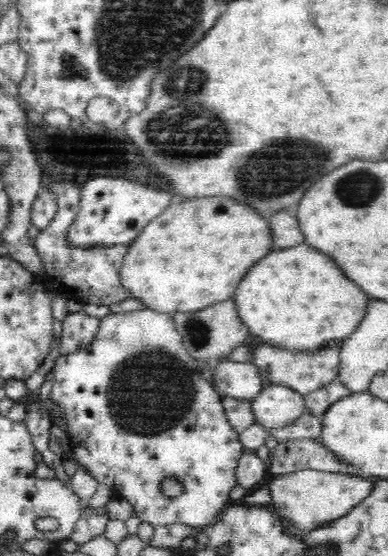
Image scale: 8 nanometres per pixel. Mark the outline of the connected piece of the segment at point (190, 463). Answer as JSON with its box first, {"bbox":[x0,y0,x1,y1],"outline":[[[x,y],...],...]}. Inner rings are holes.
{"bbox":[51,309,242,527],"outline":[[[117,309],[107,317],[99,318],[97,335],[89,345],[80,351],[59,356],[52,367],[53,379],[51,398],[60,405],[66,414],[67,435],[71,441],[72,451],[75,452],[75,461],[83,464],[91,471],[98,483],[106,483],[114,496],[127,500],[134,507],[134,515],[141,521],[152,526],[171,525],[173,523],[185,524],[192,527],[213,525],[217,517],[231,504],[229,495],[237,484],[236,469],[242,454],[242,443],[239,434],[231,427],[226,417],[222,398],[215,393],[213,386],[207,380],[202,364],[188,354],[185,350],[181,336],[177,333],[171,313],[161,313],[151,309],[121,313]],[[165,476],[177,476],[183,482],[184,489],[177,497],[165,497],[158,488],[159,482]]]}

